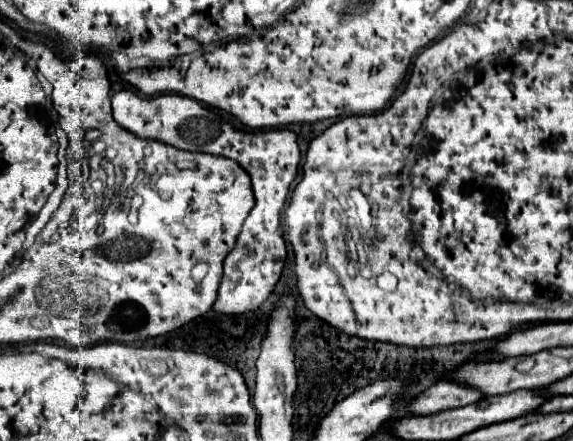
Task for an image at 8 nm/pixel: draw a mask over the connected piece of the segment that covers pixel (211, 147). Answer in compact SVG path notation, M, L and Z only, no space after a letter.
M118 91L112 97L112 113L114 121L128 131L132 131L140 139L156 139L160 143L166 143L176 149L184 151L200 151L200 153L210 153L210 155L222 155L232 161L236 161L252 179L252 189L254 189L254 199L256 205L246 217L242 231L236 239L236 247L228 253L224 259L224 273L220 279L220 289L218 289L218 299L214 303L214 311L220 315L244 315L250 311L256 311L268 295L274 291L282 269L286 261L286 243L282 237L282 227L280 227L280 211L290 194L290 183L296 179L298 173L298 163L300 163L300 149L296 143L296 135L288 129L274 129L274 131L242 131L236 129L228 119L220 115L220 111L214 111L210 107L200 105L194 99L186 99L180 95L158 95L154 99L140 99L132 91Z

